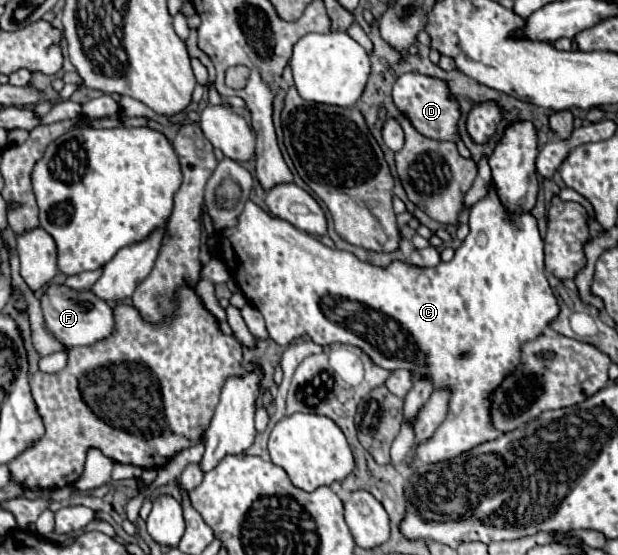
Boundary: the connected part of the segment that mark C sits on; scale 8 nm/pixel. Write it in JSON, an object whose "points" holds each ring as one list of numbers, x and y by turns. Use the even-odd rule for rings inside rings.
{"points":[[490,188,488,196,480,202,476,202,472,208,470,208,470,234,468,238,462,242,462,246,456,250,454,258,450,262,440,262,438,266,434,268,420,268,416,264,408,264,408,262,402,262,402,260,394,260,390,262,390,266,386,268,380,268,380,266,374,266,370,262,362,262,358,260,354,254,350,252,342,252,342,250,332,250,332,248,326,248,318,238,306,234,306,232,300,232,296,230,292,224,280,220,280,218,272,218,268,212,264,212,258,204,254,204,252,200,246,202,242,214,238,216,238,222,236,226,232,228,222,228,218,230,218,236,220,236,220,252,222,252,222,260,224,264,228,266,232,278,236,280,238,288,242,290,242,294,248,298,248,302,258,308,266,320,266,328,268,328,268,334,270,338,276,342,276,344,282,344,282,346,290,346,294,340,302,338,302,336,308,336,312,342,320,344,320,346,330,346,330,344,350,344,350,346,356,346,360,348,364,354,370,356,370,360,384,368,384,370,408,370,414,378,428,378,434,386,434,390,448,390,450,392,450,402,448,402,448,416,446,420,440,424,440,428,436,430,436,434,422,446,418,446,416,450,416,456,418,460,422,460,424,464,434,464,434,462,444,462,444,460,450,460,450,458,456,458,468,450,472,450,474,446,482,444,482,442,488,442,488,440,496,440,500,436,500,432,494,428,492,424,492,416,490,416,490,406,492,406,492,394,500,388,500,384,504,382,504,378,508,374,512,374,512,370,516,370,522,362,520,358,520,350,524,346,524,342,530,342,530,340,536,340,538,336,542,336,542,332,558,318,560,314,560,306,558,306,558,300,546,280,546,274,544,274,544,242,538,234,538,226,536,226,536,220,532,214,522,214,522,216,510,216,506,214,506,210,502,208,498,196,496,196,496,190]]}

